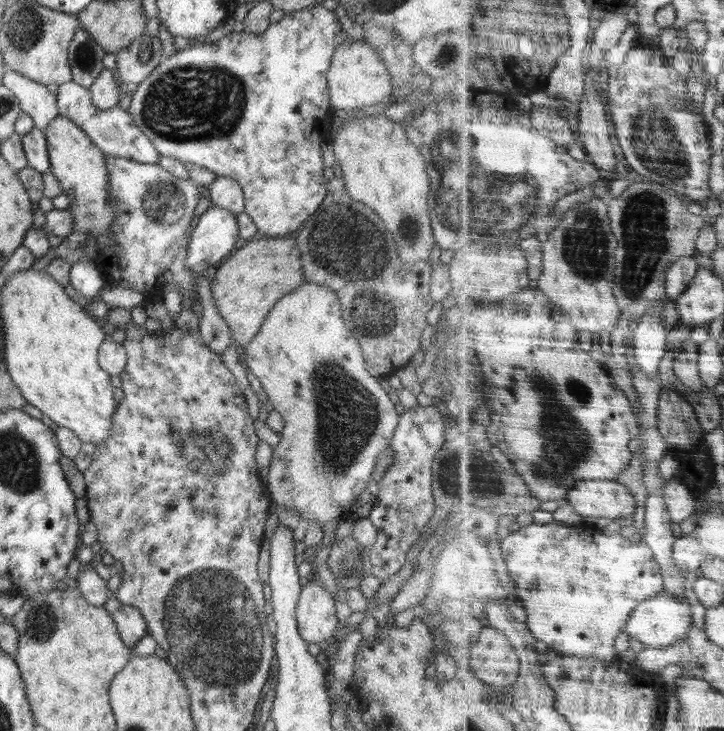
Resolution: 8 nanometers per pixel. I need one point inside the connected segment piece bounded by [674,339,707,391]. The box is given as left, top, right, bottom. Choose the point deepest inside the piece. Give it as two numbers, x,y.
687,367

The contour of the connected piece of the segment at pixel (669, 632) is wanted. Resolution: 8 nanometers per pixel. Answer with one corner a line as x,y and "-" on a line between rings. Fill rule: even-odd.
662,591
646,602
638,605
634,614
630,617
626,626
629,636
644,643
648,647
659,649
660,647
672,646
686,640
690,636
690,630
694,628
694,608
688,599
682,599
678,595
672,595
668,591

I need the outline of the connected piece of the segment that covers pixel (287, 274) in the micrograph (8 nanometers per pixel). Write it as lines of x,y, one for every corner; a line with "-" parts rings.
290,236
268,237
247,241
235,249
215,272
211,291
219,314
231,332
232,344
243,352
259,332
270,308
304,284
305,276
298,243

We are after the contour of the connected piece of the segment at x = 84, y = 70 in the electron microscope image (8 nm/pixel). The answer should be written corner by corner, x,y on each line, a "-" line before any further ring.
78,26
67,51
72,81
89,89
104,70
105,50

